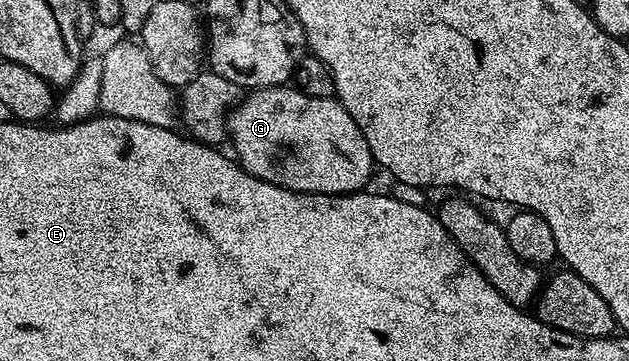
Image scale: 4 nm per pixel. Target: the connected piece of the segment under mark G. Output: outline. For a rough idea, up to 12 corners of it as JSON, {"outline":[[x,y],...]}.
{"outline":[[249,90],[240,166],[307,195],[369,186],[372,150],[335,97]]}

